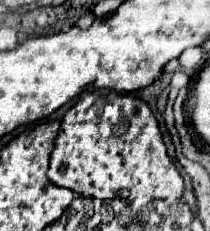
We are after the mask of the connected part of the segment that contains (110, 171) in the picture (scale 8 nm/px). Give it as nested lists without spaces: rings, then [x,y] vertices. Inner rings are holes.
[[[92,90],[88,96],[84,96],[76,106],[72,106],[66,116],[62,118],[62,130],[56,138],[56,144],[54,144],[54,152],[50,154],[50,168],[48,168],[48,178],[56,184],[56,186],[64,186],[64,188],[70,188],[72,192],[76,194],[88,194],[88,196],[94,196],[94,198],[104,198],[104,200],[110,200],[110,198],[120,198],[122,192],[128,192],[129,202],[134,202],[146,198],[147,203],[151,203],[155,200],[155,208],[159,208],[160,201],[164,201],[166,204],[173,204],[182,196],[184,192],[184,180],[178,172],[178,168],[172,164],[172,160],[168,158],[168,152],[166,152],[166,144],[162,140],[162,134],[160,134],[160,128],[158,128],[158,120],[154,118],[150,106],[142,100],[142,98],[136,98],[132,94],[120,94],[116,90]]]

